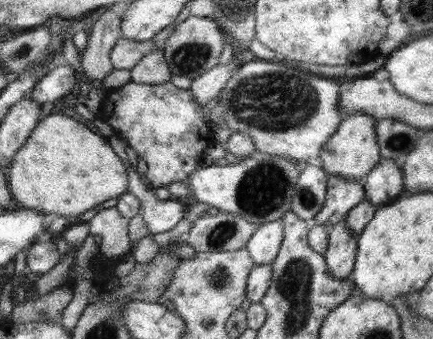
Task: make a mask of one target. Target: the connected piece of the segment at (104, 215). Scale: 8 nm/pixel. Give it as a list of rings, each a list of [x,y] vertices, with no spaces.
[[[116,207],[99,209],[86,224],[90,235],[100,236],[100,252],[107,256],[120,257],[130,252],[129,218],[118,212]]]

